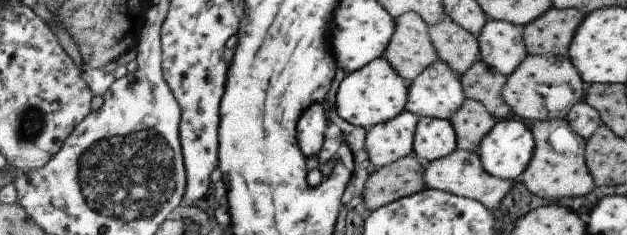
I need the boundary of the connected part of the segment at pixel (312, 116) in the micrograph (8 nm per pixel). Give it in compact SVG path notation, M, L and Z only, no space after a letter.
M320 102L311 105L307 109L307 113L303 113L301 121L299 121L299 144L302 151L306 153L307 158L318 155L323 149L325 143L325 131L329 125L329 117L325 115L325 111Z

